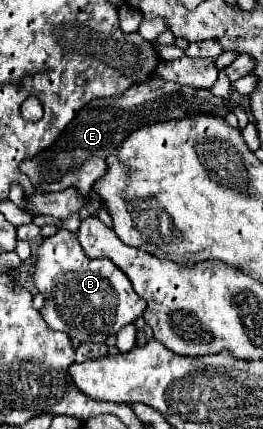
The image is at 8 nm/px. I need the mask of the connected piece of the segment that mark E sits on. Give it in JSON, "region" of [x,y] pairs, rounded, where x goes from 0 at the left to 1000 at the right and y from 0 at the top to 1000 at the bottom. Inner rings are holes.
{"region":[[[574,177],[574,186],[551,186],[544,196],[506,196],[468,219],[369,228],[308,252],[285,280],[270,280],[270,289],[209,326],[209,336],[148,354],[148,364],[87,373],[72,396],[148,448],[232,448],[255,438],[285,438],[300,457],[346,457],[361,420],[376,420],[407,401],[399,368],[521,294],[620,280],[681,280],[741,261],[863,270],[863,256],[840,247],[840,228],[810,224],[802,210],[741,210],[673,191],[635,191],[605,177]]]}

